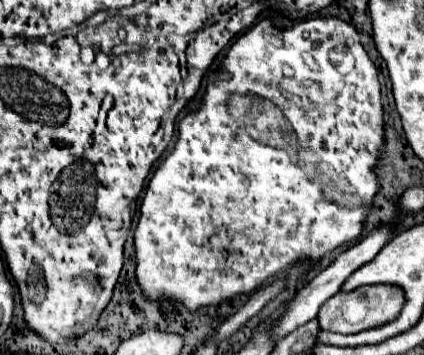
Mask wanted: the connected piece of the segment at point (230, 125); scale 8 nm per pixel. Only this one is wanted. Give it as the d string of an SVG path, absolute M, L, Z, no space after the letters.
M315 17L281 31L275 29L269 19L265 19L231 47L223 67L225 69L217 73L217 77L209 77L203 107L179 123L179 143L151 178L140 206L141 213L134 233L139 287L147 297L177 297L191 311L201 305L227 301L239 293L249 293L261 287L267 278L287 267L293 267L303 255L319 259L331 253L335 247L347 241L355 241L363 231L363 221L369 215L373 197L379 189L375 165L383 147L381 89L377 67L361 47L359 35L353 25L341 21L339 17Z

